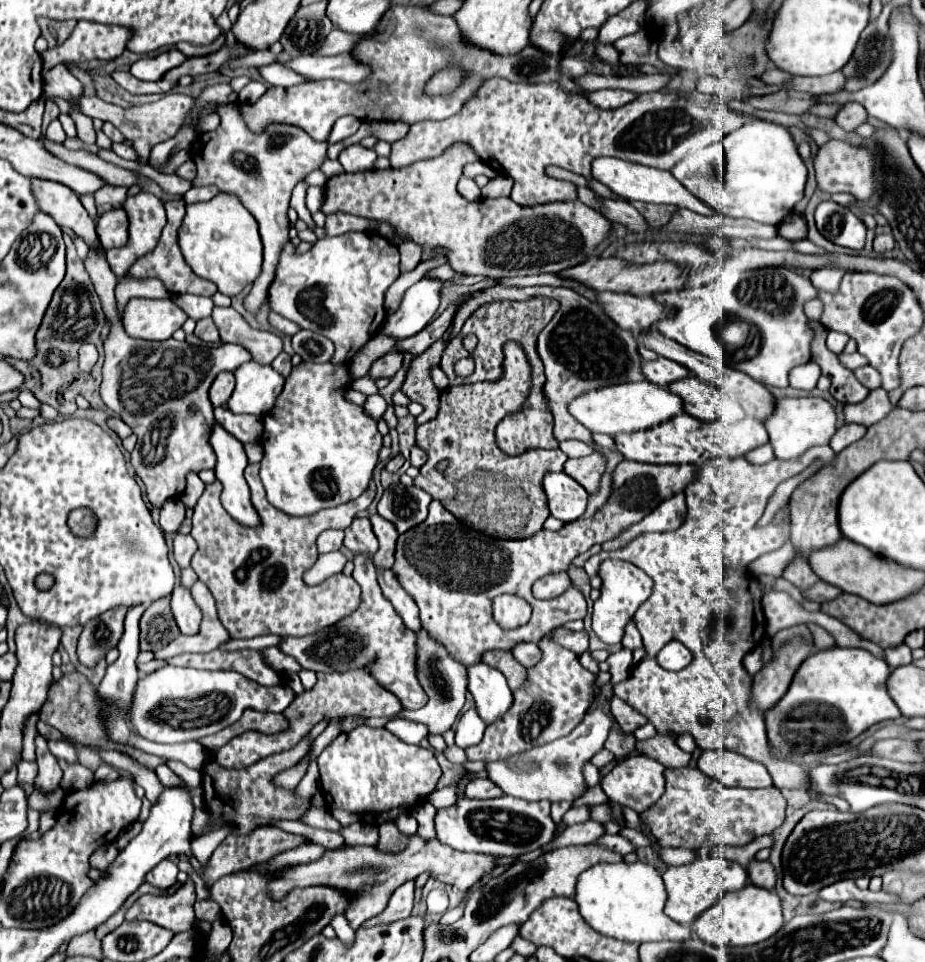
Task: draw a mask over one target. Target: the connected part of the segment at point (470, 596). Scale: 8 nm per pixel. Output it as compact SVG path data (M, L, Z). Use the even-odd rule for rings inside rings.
M625 459L613 473L613 495L595 517L567 523L561 531L541 529L521 541L487 537L457 521L441 501L431 501L427 519L399 535L393 573L403 589L417 601L423 629L431 639L441 643L461 665L477 665L487 651L511 651L519 643L539 643L551 629L573 619L583 619L587 615L587 603L575 587L555 599L543 601L533 597L531 585L547 573L565 571L571 561L591 545L615 539L621 531L647 517L657 505L685 491L695 479L697 465L649 465ZM501 593L515 593L529 601L533 615L527 625L503 631L493 621L491 601Z

